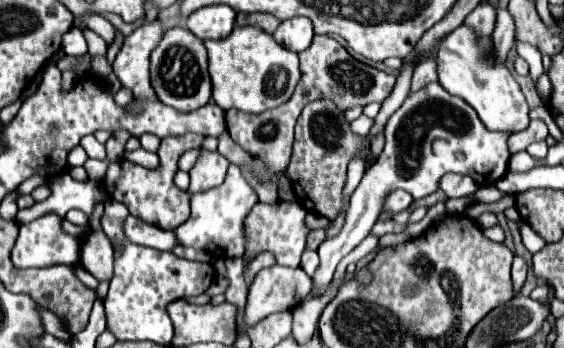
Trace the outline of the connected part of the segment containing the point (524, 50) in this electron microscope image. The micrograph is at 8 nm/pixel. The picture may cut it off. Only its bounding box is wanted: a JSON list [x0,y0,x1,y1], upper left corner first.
[516,40,544,82]

